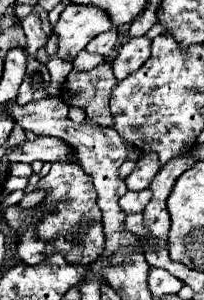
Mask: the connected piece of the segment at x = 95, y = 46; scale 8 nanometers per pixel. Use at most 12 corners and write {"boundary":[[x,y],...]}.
{"boundary":[[119,28],[95,36],[85,50],[109,56],[117,44]]}

